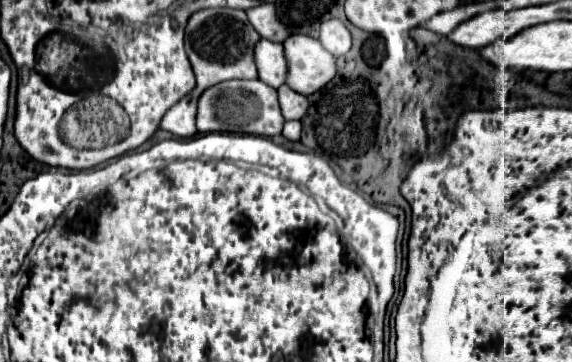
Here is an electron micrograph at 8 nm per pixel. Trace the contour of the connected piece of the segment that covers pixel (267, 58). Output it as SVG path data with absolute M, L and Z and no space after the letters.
M260 40L254 46L254 62L258 68L258 78L278 88L286 80L286 58L282 52L282 44L272 40Z

